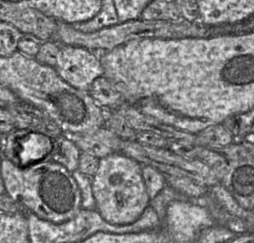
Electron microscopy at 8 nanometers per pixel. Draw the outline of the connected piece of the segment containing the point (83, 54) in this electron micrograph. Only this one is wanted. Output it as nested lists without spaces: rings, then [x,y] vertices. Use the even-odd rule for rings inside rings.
[[[72,45],[60,46],[60,59],[55,69],[59,77],[69,85],[78,90],[87,92],[89,92],[93,81],[104,74],[104,68],[97,53],[91,52],[84,47]]]

